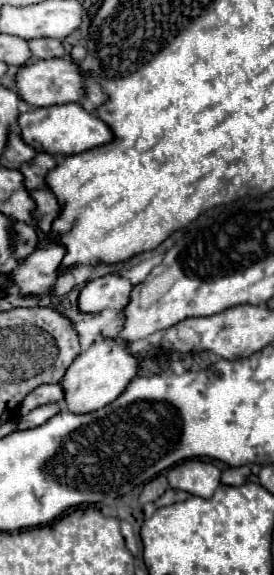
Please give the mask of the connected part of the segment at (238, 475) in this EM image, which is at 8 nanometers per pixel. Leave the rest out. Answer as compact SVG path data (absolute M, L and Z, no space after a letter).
M238 467L238 469L226 469L222 471L222 483L224 485L232 485L232 487L238 487L238 485L244 485L246 479L250 475L250 467Z

